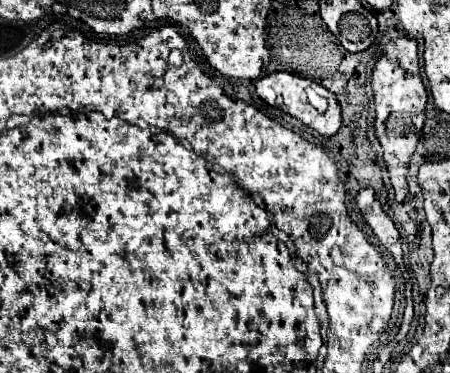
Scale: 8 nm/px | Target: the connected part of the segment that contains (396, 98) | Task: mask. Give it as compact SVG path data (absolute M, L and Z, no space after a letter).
M397 38L385 46L373 70L373 90L377 106L375 132L385 152L397 202L401 202L407 196L407 180L405 180L407 168L419 142L421 128L425 124L425 106L427 106L427 90L419 76L419 56L415 38Z

